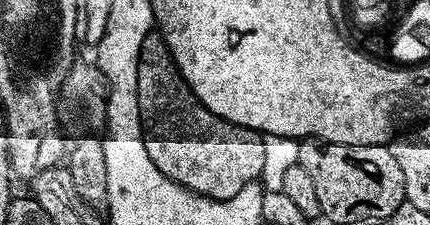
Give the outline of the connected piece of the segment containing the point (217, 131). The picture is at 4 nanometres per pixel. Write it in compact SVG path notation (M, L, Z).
M150 33L140 47L140 63L137 65L137 105L139 121L143 125L143 140L149 157L153 157L153 165L165 173L177 185L189 189L194 195L204 195L207 199L228 199L245 185L256 182L260 178L265 162L265 141L258 131L232 123L230 119L217 117L189 89L189 85L181 77L173 57L169 53L169 45L158 33Z

